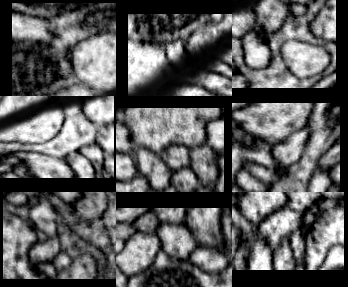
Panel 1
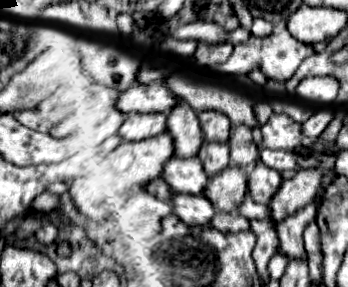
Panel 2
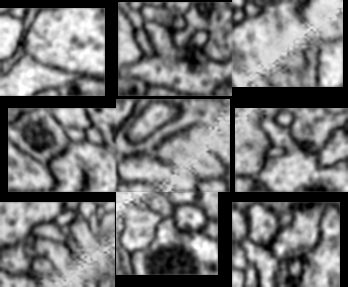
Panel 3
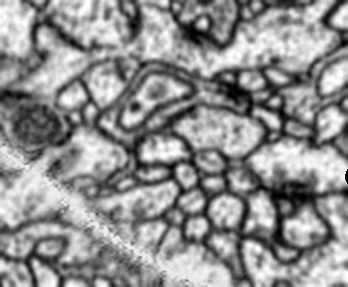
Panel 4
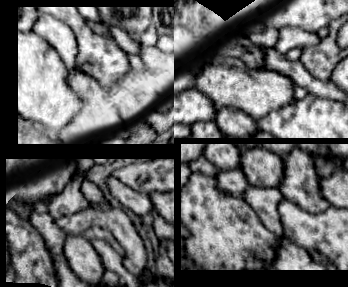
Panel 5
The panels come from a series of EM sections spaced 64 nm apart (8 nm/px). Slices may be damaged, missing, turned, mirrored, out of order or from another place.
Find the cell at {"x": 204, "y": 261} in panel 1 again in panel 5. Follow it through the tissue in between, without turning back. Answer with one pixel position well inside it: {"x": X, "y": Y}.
{"x": 264, "y": 202}

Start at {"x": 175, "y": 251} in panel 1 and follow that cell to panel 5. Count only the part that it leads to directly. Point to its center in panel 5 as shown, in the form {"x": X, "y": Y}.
{"x": 234, "y": 183}

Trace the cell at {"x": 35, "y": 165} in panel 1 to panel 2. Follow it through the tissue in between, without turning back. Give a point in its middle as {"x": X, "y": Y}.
{"x": 86, "y": 191}

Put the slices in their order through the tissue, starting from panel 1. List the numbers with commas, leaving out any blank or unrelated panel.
1, 2, 3, 4, 5

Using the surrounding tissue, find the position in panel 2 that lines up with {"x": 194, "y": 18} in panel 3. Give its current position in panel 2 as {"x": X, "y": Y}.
{"x": 188, "y": 22}

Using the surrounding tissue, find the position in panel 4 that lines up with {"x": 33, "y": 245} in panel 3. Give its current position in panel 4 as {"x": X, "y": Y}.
{"x": 34, "y": 228}

